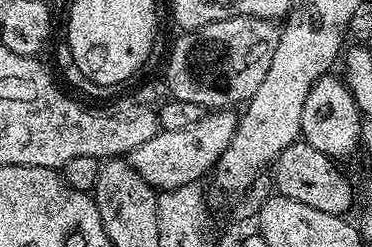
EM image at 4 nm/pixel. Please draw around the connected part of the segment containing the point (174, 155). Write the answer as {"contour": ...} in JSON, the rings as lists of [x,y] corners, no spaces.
{"contour":[[[211,110],[199,122],[185,127],[183,130],[160,130],[149,142],[141,142],[141,146],[129,153],[129,163],[149,186],[159,192],[168,192],[177,186],[194,184],[202,181],[203,175],[210,173],[216,162],[225,154],[229,142],[239,124],[239,116],[231,110]]]}

